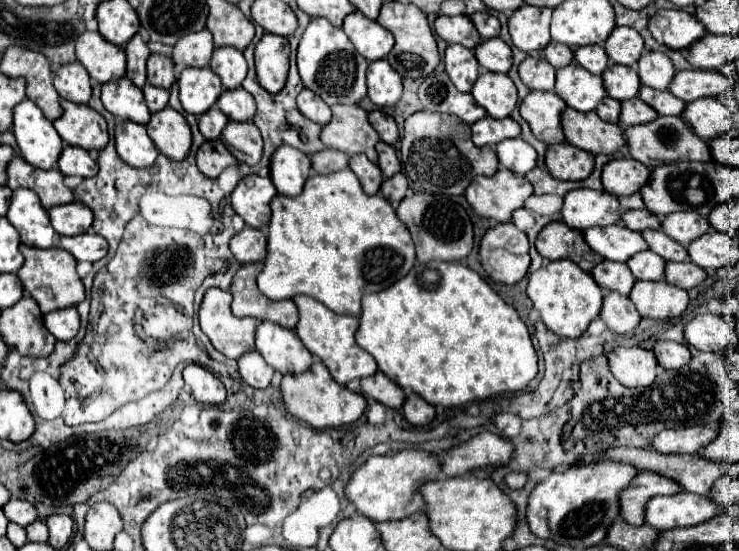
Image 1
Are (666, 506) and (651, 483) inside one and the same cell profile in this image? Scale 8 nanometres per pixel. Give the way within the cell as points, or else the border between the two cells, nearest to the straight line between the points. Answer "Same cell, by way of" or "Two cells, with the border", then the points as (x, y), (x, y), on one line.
Two cells, with the border (644, 524), (644, 510), (646, 504), (653, 497), (665, 495), (671, 496), (675, 495), (675, 493), (680, 493), (682, 490)

